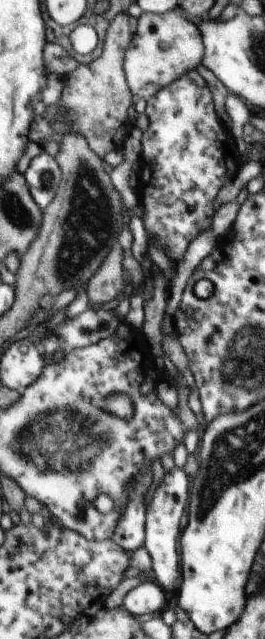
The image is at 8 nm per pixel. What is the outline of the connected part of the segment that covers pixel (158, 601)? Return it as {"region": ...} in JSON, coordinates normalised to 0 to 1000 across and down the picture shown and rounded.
{"region":[[[555,909],[521,919],[494,922],[464,937],[460,951],[479,953],[494,962],[608,961],[630,947],[623,925],[592,915],[592,911]]]}

